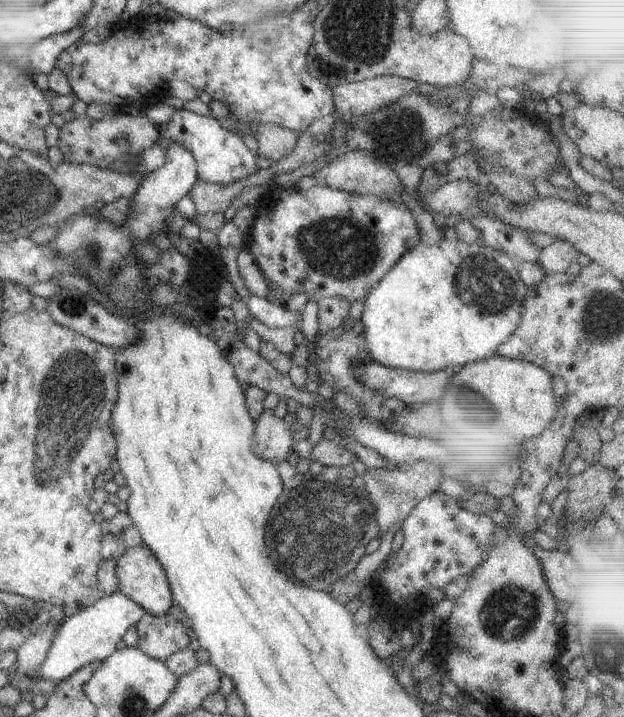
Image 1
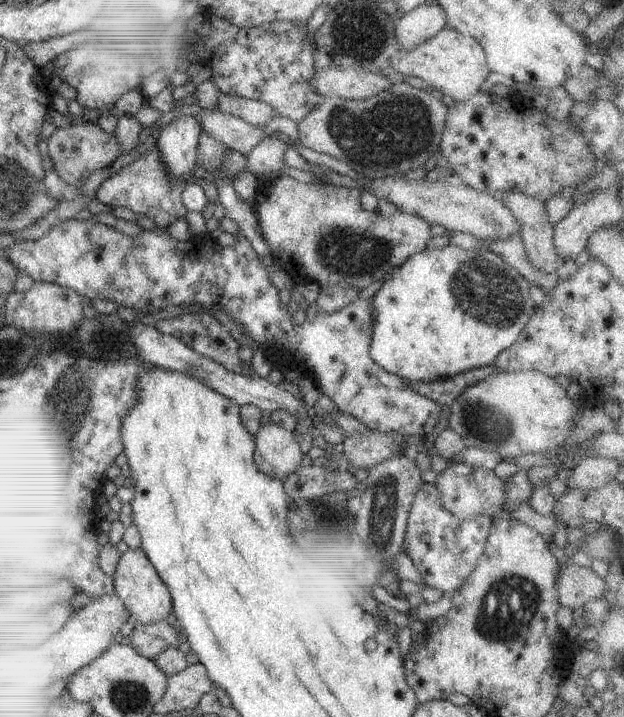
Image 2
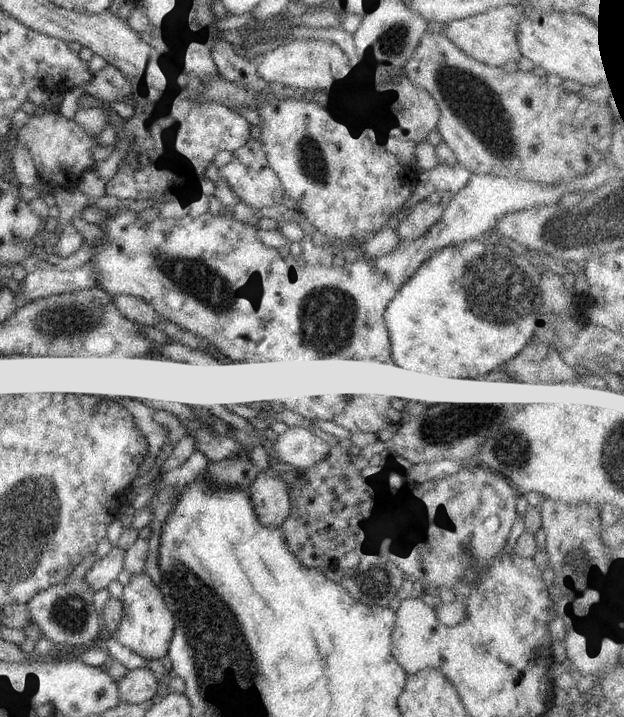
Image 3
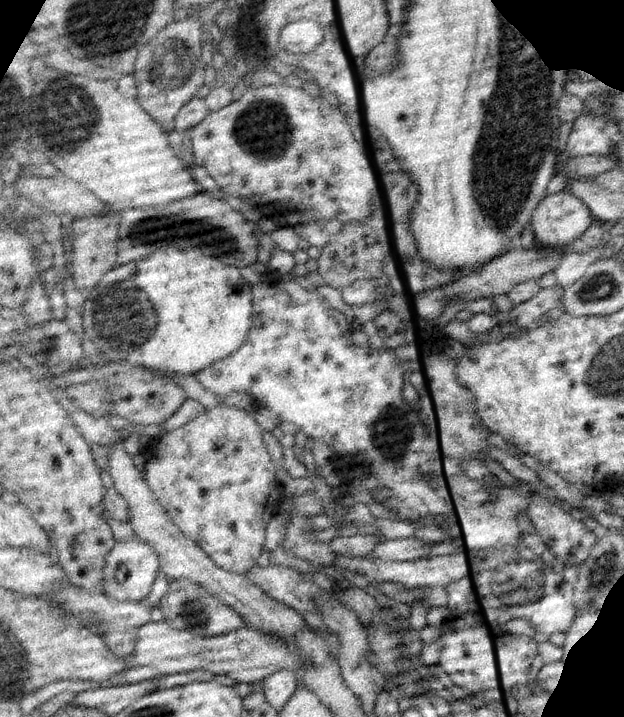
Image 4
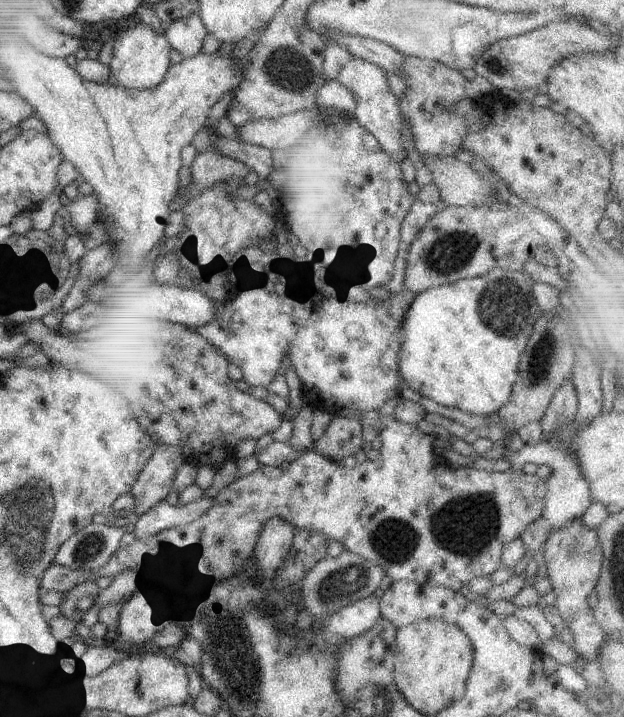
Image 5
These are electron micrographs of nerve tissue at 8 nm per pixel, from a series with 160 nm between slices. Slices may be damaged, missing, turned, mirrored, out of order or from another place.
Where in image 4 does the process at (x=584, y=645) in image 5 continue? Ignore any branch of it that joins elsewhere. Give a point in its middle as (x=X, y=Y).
(x=169, y=71)

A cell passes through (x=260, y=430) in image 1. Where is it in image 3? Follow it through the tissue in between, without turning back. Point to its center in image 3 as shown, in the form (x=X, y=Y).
(x=270, y=496)

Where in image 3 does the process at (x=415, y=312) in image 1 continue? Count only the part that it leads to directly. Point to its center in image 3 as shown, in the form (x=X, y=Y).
(x=467, y=311)

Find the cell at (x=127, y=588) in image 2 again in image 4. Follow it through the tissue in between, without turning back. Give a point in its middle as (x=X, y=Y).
(x=560, y=219)

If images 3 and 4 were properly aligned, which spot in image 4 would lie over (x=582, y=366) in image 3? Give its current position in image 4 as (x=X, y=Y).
(x=88, y=218)

